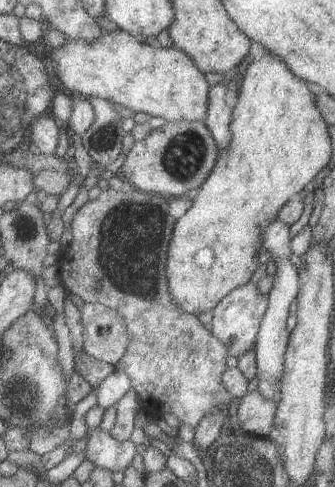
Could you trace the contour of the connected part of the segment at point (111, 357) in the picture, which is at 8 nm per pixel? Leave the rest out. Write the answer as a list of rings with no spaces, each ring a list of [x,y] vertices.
[[[86,303],[80,310],[83,350],[94,360],[115,366],[130,343],[126,320],[116,310],[99,303]]]

